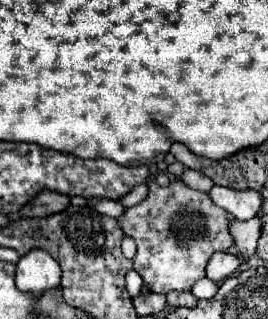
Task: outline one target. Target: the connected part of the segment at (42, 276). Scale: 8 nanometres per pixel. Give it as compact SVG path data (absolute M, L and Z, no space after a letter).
M28 251L16 263L16 287L40 297L60 285L60 267L46 251Z

